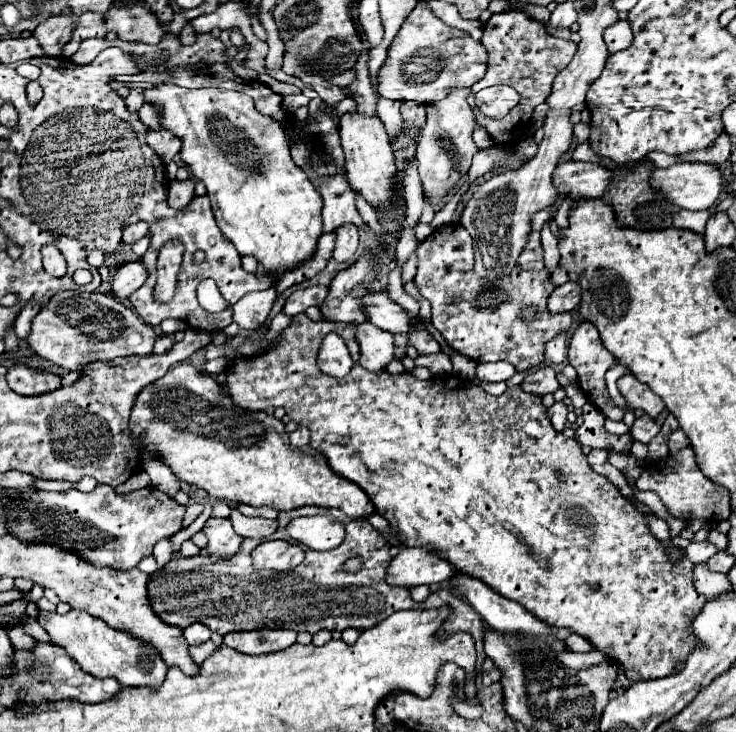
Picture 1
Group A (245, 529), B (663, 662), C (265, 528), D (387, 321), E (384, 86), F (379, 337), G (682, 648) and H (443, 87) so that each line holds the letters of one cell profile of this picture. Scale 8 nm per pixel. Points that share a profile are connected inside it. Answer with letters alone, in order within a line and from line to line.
A C
B G
D
E H
F

